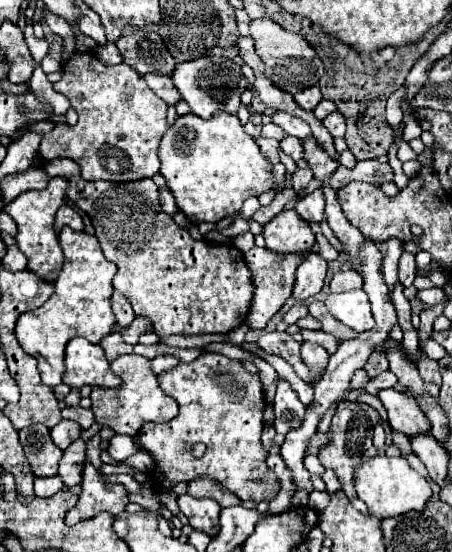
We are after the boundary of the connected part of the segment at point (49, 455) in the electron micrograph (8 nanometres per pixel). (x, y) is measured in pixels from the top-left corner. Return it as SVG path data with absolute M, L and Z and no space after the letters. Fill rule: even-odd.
M32 424L20 430L20 444L36 476L56 476L62 450L52 442L50 430L40 424Z

